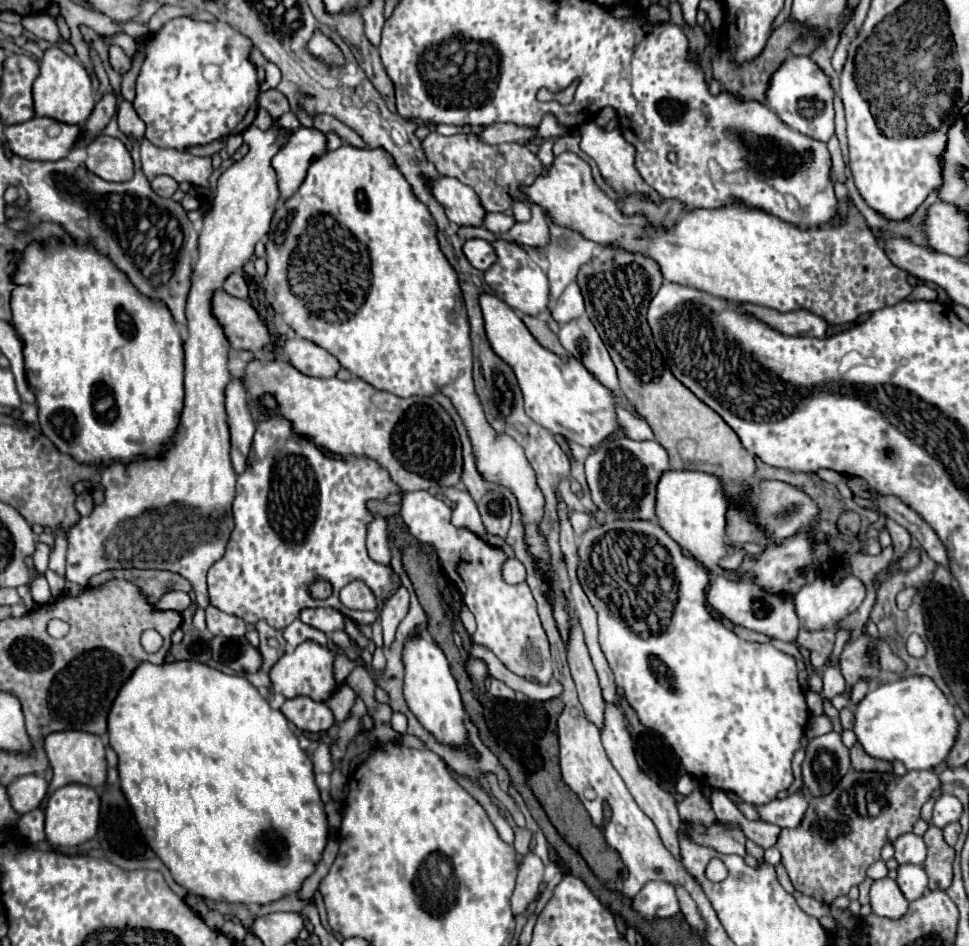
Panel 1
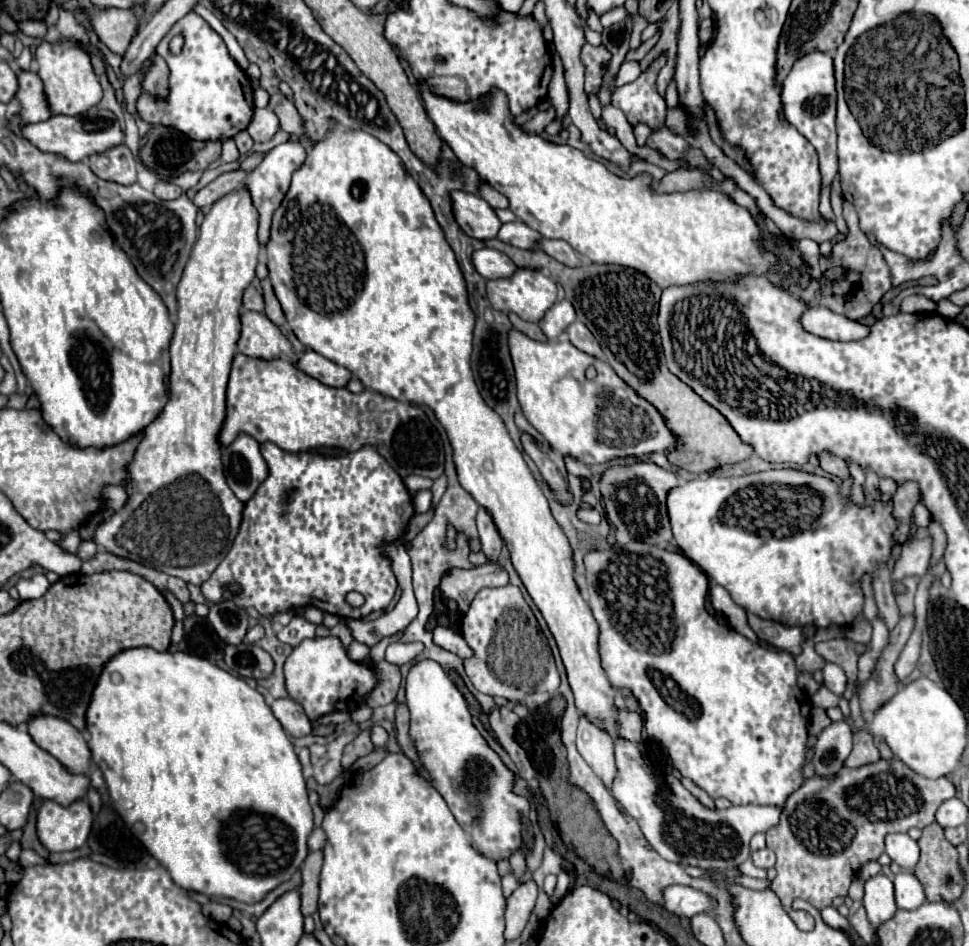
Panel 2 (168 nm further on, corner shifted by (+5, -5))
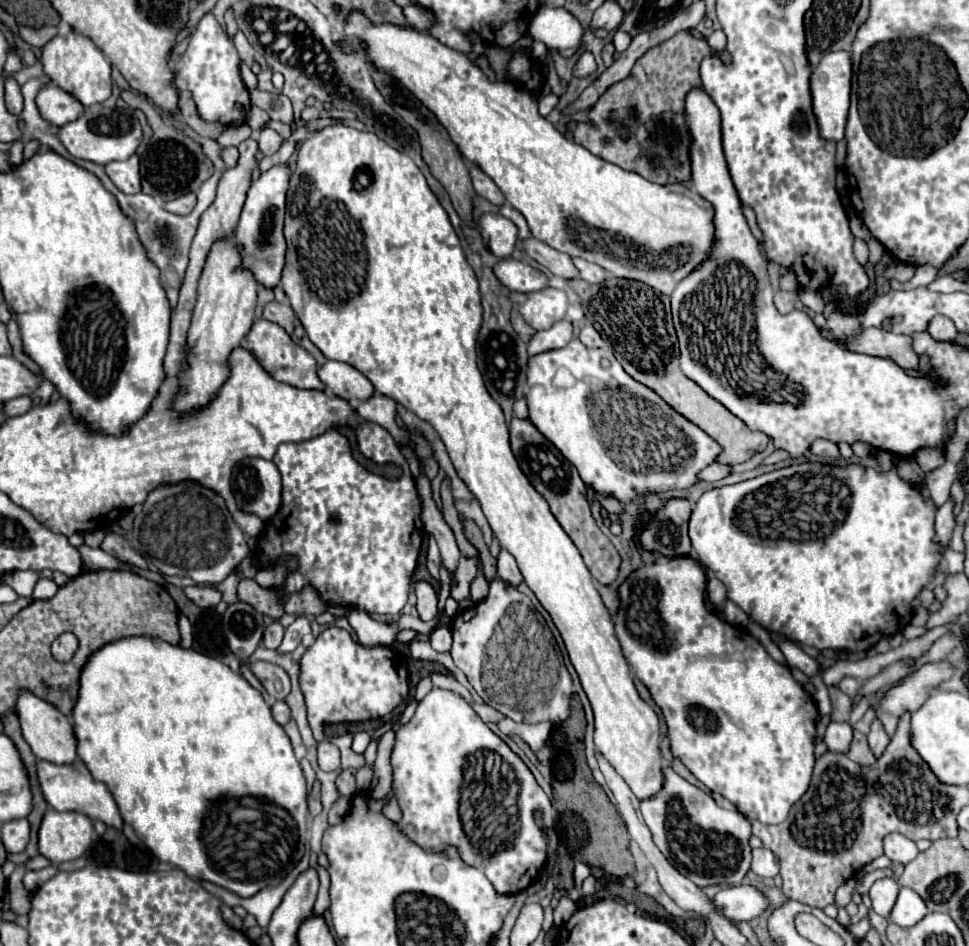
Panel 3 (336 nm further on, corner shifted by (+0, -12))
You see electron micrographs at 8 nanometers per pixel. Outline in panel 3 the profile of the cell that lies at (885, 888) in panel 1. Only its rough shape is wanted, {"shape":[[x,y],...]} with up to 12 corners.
{"shape":[[877,880],[869,890],[873,910],[887,918],[893,910],[899,884]]}

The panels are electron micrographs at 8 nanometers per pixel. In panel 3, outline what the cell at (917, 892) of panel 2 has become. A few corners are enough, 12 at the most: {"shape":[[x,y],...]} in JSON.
{"shape":[[901,888],[889,922],[909,928],[927,906],[911,888]]}

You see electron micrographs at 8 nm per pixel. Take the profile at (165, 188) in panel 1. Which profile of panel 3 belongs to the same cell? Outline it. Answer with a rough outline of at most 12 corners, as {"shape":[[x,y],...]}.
{"shape":[[195,194],[165,202],[173,214],[189,214],[195,206]]}

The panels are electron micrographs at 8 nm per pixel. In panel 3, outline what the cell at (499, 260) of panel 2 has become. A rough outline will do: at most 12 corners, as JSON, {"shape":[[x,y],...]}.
{"shape":[[501,258],[493,272],[511,292],[547,286],[543,272],[515,258]]}

